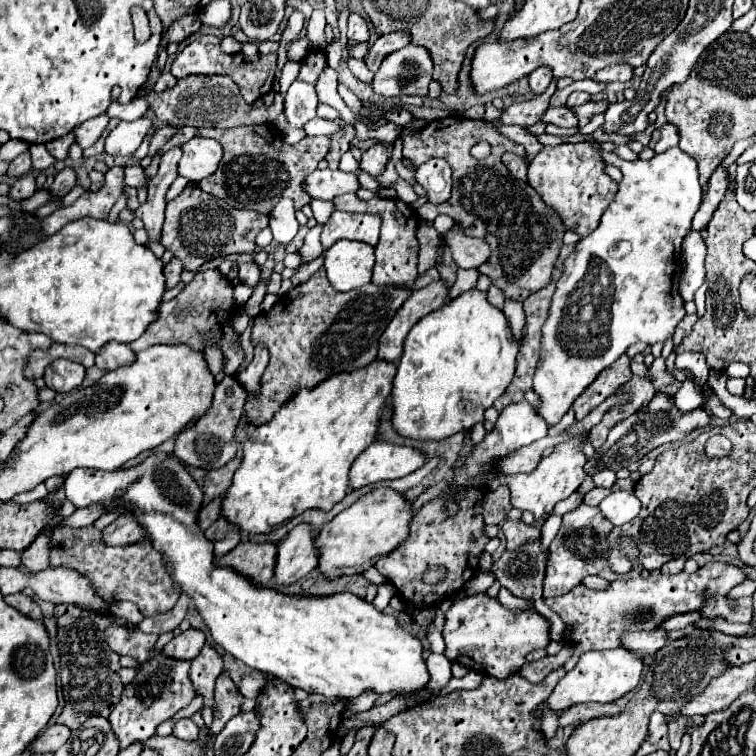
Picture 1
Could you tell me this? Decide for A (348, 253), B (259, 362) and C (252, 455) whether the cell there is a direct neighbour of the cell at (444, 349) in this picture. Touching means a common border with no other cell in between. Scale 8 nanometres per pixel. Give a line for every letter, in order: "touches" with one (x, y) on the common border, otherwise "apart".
A: apart
B: apart
C: touches (392, 382)

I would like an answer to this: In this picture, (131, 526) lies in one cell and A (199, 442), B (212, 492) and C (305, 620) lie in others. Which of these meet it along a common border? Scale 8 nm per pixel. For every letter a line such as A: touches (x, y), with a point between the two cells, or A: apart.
A: apart
B: apart
C: touches (136, 521)

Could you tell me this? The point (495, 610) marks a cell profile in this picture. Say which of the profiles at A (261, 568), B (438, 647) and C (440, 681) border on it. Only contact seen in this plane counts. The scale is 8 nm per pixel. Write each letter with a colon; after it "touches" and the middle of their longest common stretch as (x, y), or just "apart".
A: apart
B: touches (444, 642)
C: touches (448, 658)

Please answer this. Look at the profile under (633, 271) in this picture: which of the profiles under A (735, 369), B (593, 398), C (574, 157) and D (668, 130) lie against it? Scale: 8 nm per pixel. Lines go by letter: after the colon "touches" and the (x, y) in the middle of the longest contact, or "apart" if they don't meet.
A: apart
B: touches (597, 377)
C: touches (603, 213)
D: touches (667, 149)

